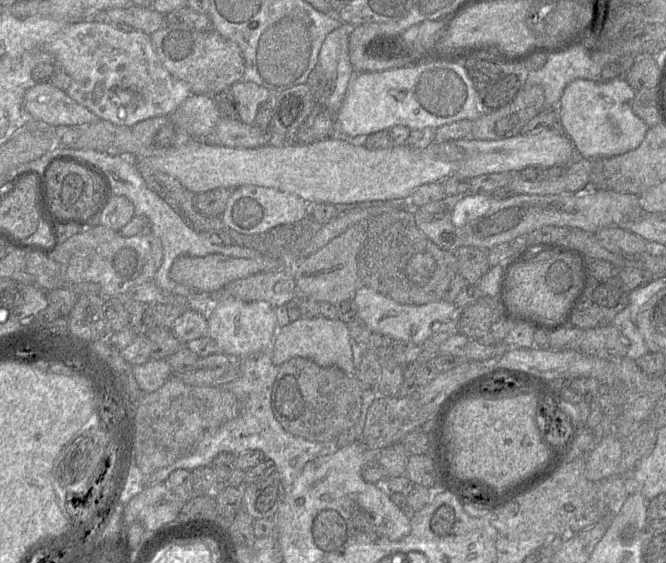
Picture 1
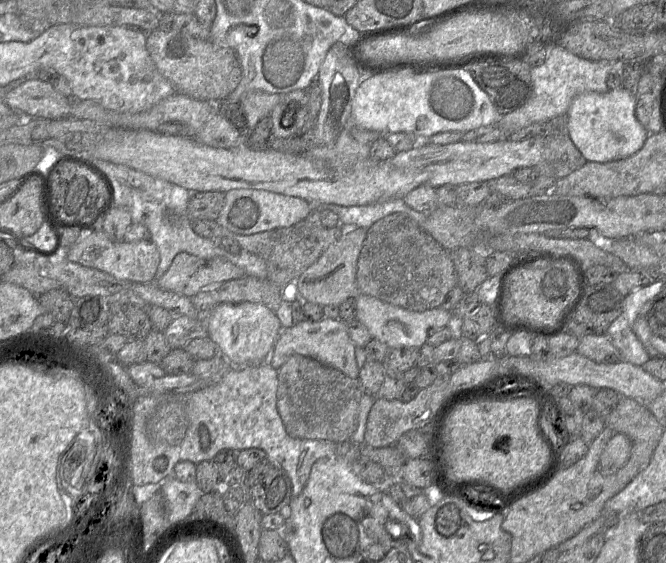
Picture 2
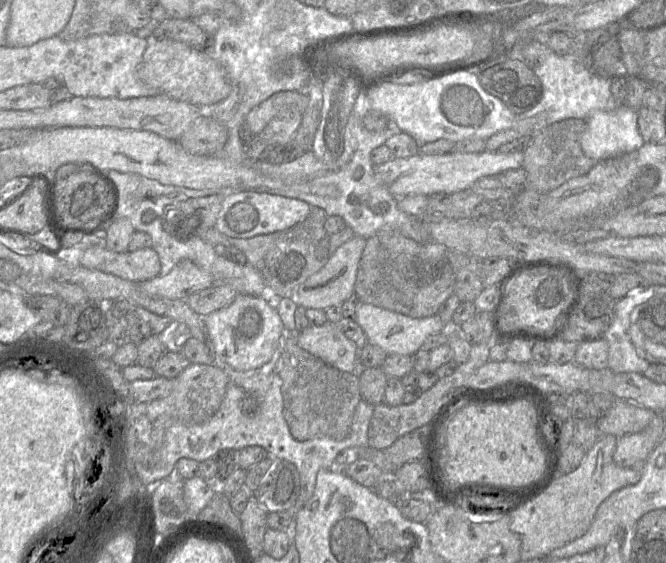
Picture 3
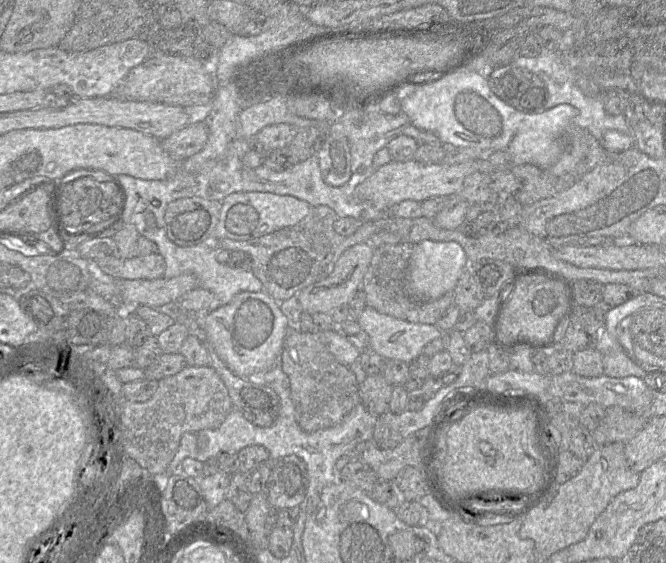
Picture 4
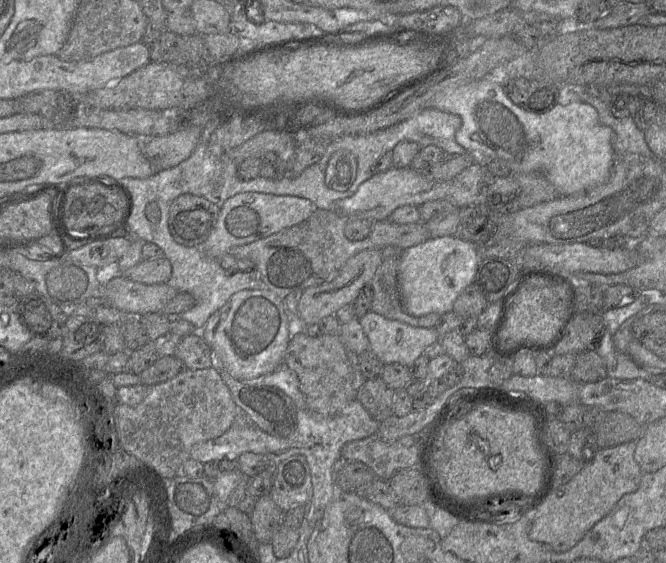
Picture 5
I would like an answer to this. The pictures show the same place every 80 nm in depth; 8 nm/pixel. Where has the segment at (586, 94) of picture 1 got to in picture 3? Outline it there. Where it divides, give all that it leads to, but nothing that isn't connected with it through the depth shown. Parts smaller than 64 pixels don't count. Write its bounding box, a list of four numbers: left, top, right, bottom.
[580,106,644,162]

